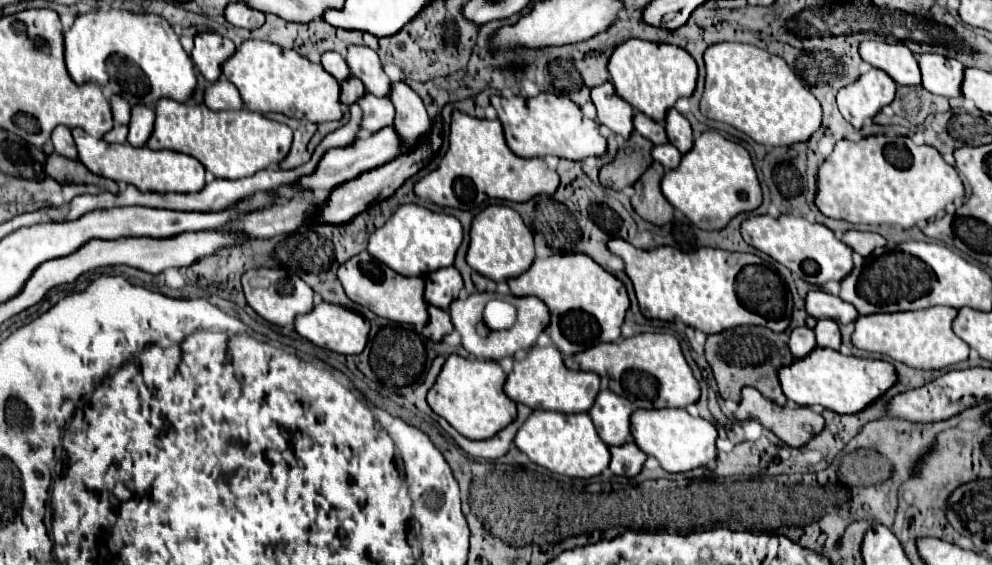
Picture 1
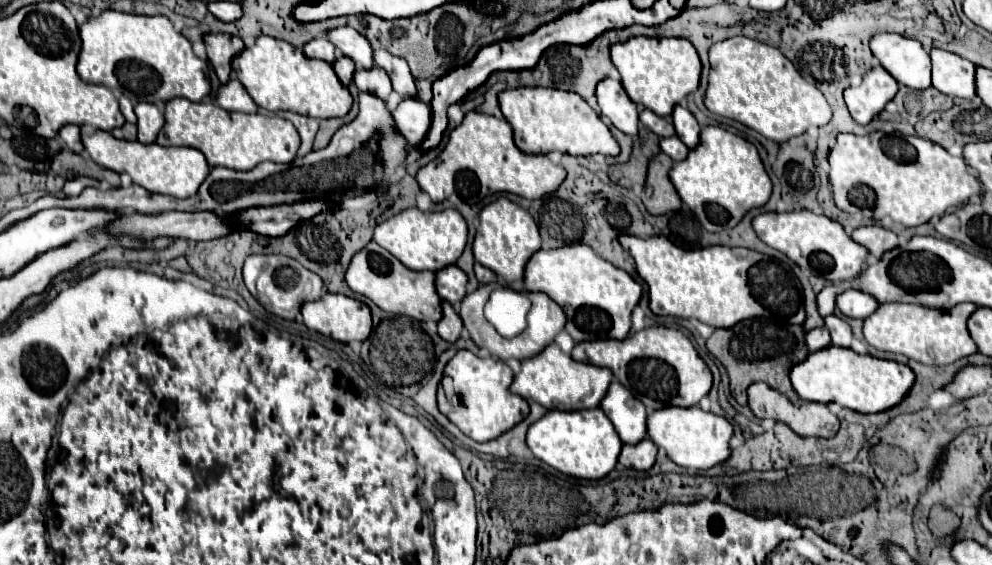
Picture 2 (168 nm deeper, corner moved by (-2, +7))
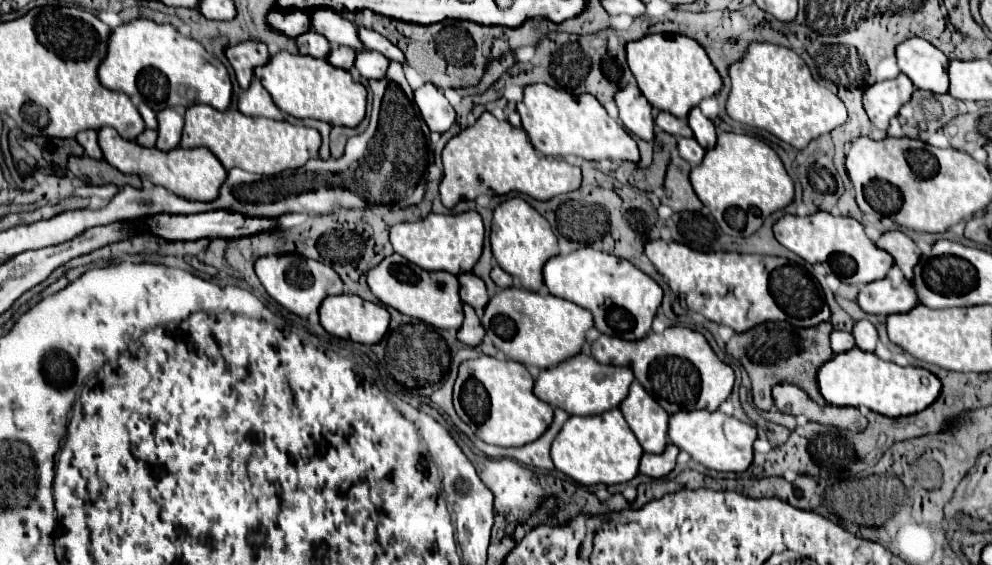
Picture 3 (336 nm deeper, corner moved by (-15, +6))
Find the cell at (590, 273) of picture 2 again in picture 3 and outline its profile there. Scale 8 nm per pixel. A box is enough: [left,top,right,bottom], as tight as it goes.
[544,249,662,341]

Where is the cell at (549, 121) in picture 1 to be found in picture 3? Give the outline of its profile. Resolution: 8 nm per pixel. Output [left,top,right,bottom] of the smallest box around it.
[518,83,640,161]

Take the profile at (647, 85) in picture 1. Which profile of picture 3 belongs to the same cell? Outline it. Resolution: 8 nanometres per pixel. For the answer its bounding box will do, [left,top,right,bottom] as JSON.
[628,35,722,119]

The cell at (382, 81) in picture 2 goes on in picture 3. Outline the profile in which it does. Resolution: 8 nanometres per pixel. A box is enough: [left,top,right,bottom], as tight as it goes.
[354,49,388,79]

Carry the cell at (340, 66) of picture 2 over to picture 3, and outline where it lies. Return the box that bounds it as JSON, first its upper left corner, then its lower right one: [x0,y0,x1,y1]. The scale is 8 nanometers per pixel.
[326,47,356,69]

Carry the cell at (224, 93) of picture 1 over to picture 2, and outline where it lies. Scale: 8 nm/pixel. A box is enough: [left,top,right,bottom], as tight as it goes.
[217,74,257,112]

